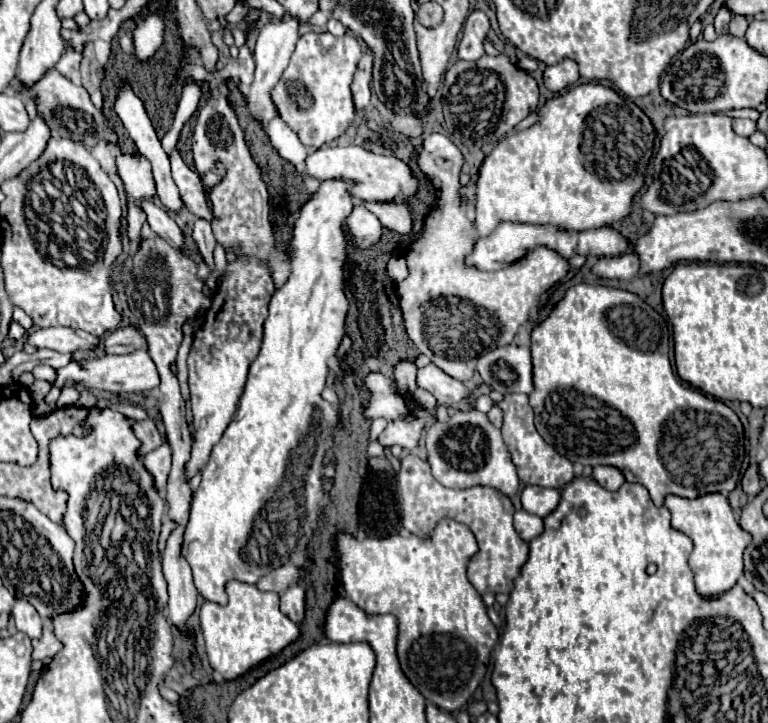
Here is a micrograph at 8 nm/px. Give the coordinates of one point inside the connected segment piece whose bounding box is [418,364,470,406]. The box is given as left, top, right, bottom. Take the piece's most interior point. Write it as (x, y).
(447, 390)

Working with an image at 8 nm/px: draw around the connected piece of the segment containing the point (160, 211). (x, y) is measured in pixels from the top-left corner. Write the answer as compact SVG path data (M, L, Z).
M142 200L140 206L142 206L144 214L146 214L146 222L152 228L152 232L156 232L160 238L164 238L170 246L184 250L182 230L170 218L170 214L162 206L158 206L154 200Z

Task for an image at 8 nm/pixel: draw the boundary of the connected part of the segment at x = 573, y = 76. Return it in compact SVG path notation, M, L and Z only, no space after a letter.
M564 60L544 70L544 86L552 92L560 92L576 84L578 80L580 80L580 74L578 74L578 64L574 60Z

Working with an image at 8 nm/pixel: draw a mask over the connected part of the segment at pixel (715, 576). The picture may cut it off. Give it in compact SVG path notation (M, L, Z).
M706 494L696 500L668 496L664 500L664 506L672 514L672 522L670 522L672 528L686 534L694 542L694 550L690 554L690 568L694 572L696 590L704 598L716 598L732 590L732 586L744 574L742 552L750 544L752 536L740 528L726 498L722 494Z

